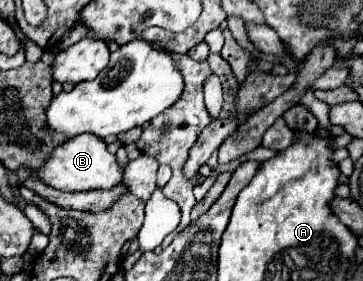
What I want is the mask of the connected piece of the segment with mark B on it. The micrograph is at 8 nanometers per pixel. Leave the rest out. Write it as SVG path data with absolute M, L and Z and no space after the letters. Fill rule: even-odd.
M84 134L84 136L70 138L66 140L66 144L58 146L52 152L52 160L48 160L36 172L46 184L62 192L88 192L88 190L110 190L116 184L120 184L124 176L124 166L118 164L112 152L108 152L108 146L104 140L92 134Z

